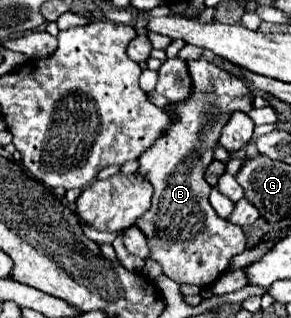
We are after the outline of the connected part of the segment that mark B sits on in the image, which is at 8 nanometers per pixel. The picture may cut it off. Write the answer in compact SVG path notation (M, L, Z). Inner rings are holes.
M189 60L189 74L193 78L193 98L185 106L173 106L179 122L171 124L165 138L139 158L141 178L153 186L151 208L137 220L137 228L145 234L151 258L163 266L163 274L177 284L195 284L209 288L227 268L235 254L245 250L245 234L239 226L217 216L209 204L211 186L203 174L213 160L213 148L219 142L221 128L233 110L249 112L251 94L241 78L213 66L205 60Z

